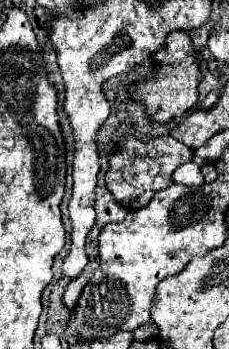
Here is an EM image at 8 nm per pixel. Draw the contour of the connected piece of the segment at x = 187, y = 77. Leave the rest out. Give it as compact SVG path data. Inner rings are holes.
M172 31L166 37L166 43L168 47L164 47L162 51L158 51L158 55L154 55L154 59L158 59L154 79L128 87L128 93L136 101L144 103L148 113L152 113L154 119L160 123L166 123L172 117L182 117L186 111L190 111L198 103L198 85L202 81L200 59L192 43L192 37L186 31Z

